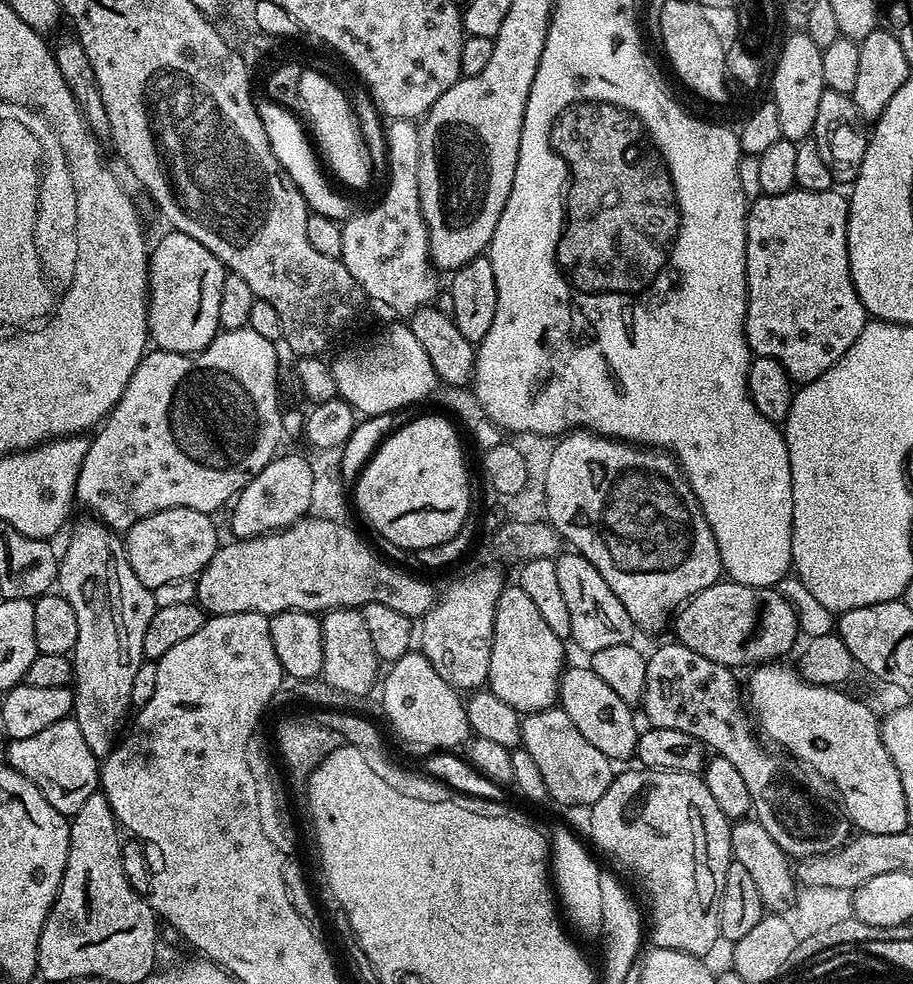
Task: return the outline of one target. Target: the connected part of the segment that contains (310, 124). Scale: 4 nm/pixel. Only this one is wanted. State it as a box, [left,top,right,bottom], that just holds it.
[299,70,372,189]

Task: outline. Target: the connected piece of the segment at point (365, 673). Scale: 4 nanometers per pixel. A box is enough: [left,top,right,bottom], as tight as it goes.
[320,608,382,698]

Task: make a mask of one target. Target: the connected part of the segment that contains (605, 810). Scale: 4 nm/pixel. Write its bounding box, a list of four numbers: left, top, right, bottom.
[588,770,732,958]

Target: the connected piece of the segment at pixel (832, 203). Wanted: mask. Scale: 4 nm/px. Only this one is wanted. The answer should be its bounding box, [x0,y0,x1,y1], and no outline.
[744,190,866,385]

